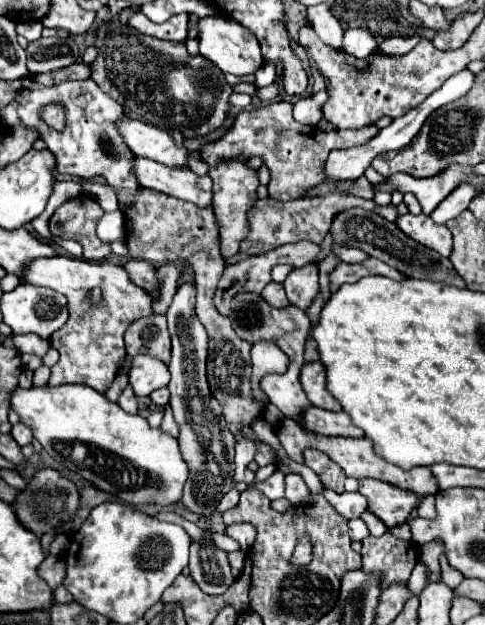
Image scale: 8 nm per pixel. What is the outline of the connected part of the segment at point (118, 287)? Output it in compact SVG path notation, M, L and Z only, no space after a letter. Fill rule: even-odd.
M58 255L54 259L30 261L24 271L22 281L54 289L68 299L70 319L50 339L52 347L60 351L60 361L52 367L48 385L86 385L98 393L104 393L118 373L118 359L126 355L124 331L134 319L152 313L152 297L130 281L124 267L112 263L94 263ZM94 287L100 287L102 303L90 303L88 295Z

